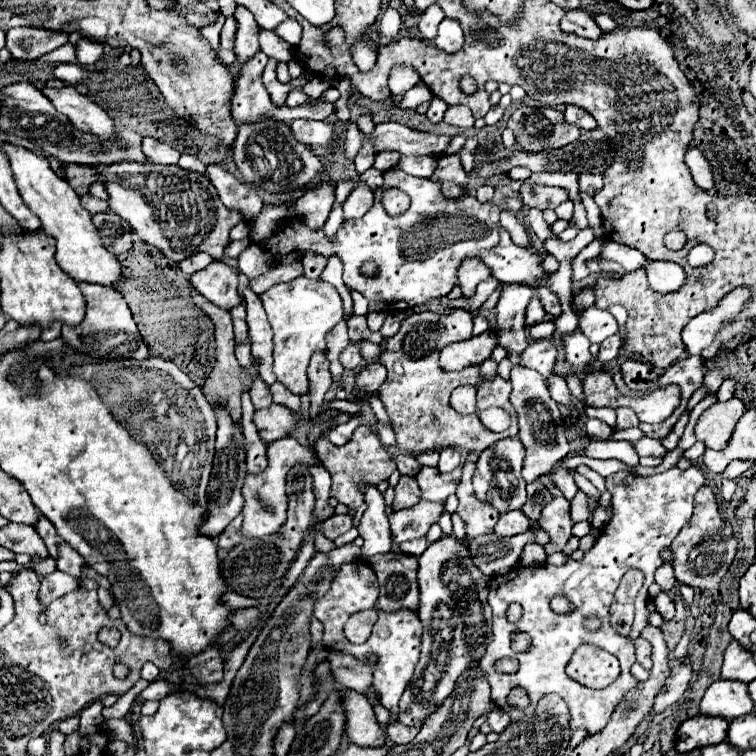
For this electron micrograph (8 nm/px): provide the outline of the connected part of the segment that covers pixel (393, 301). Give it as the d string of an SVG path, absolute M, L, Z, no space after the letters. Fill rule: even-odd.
M389 170L383 174L385 182L381 188L375 190L375 204L371 206L371 210L357 220L343 220L343 224L339 226L339 230L335 232L333 238L327 238L327 234L323 232L323 228L319 230L311 230L307 224L303 224L301 218L283 218L279 228L265 240L263 250L267 250L273 258L283 258L291 252L297 254L323 254L325 258L329 256L337 256L343 262L343 282L349 290L357 290L361 292L367 300L369 300L369 310L379 310L379 312L403 312L409 310L413 306L421 306L433 298L439 296L447 296L451 292L453 286L459 286L457 280L457 268L461 266L461 260L465 258L481 258L481 262L493 272L493 276L503 282L525 282L529 286L549 286L547 278L549 272L543 270L543 258L533 250L533 248L523 248L517 246L509 232L505 228L501 228L499 224L499 206L495 206L493 202L479 202L477 198L473 198L471 194L465 194L461 198L445 198L441 192L441 184L433 182L433 180L425 180L425 178L417 178L417 176L409 176L401 170ZM387 188L401 188L403 192L407 192L411 196L411 206L405 214L399 216L389 216L381 204L381 194ZM365 260L373 260L379 266L379 276L375 278L365 278L359 274L359 268Z

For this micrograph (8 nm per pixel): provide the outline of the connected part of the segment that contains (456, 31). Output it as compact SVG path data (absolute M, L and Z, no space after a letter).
M445 18L441 24L439 24L439 32L435 36L435 46L453 54L457 52L461 46L463 46L463 30L459 26L457 20L453 18Z

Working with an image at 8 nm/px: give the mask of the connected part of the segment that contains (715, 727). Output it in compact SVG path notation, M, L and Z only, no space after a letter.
M693 716L685 720L677 732L677 750L691 752L693 748L719 744L725 740L729 724L725 720L713 720L713 716Z

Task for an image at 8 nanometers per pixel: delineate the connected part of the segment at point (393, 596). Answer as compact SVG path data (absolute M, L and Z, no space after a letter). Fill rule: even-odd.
M389 552L373 556L373 560L369 560L369 566L373 566L373 572L377 574L381 586L377 610L411 610L417 614L417 558L401 552Z

